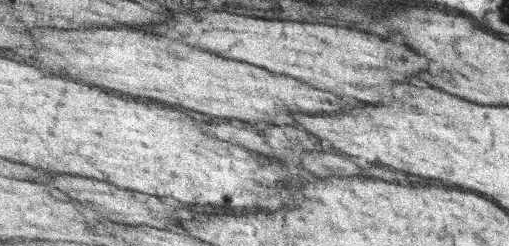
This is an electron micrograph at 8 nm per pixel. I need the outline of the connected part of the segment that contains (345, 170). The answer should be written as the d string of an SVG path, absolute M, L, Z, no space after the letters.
M313 149L305 150L299 158L302 168L308 170L316 178L331 177L331 175L337 175L337 177L365 175L365 177L371 177L371 173L367 169L359 167L355 161L347 159L346 156L342 157L338 154L319 152L319 149Z

